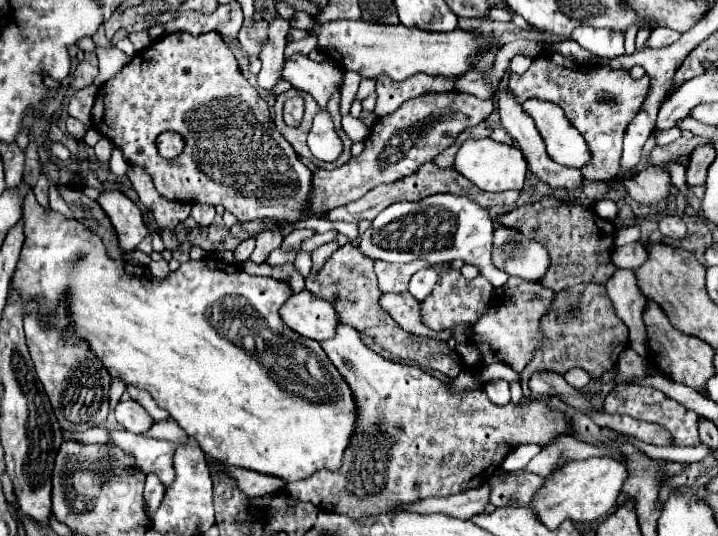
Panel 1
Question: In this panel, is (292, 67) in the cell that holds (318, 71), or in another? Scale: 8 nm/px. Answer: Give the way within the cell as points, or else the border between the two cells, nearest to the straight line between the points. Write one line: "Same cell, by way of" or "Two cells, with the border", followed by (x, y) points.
Same cell, by way of (305, 72)

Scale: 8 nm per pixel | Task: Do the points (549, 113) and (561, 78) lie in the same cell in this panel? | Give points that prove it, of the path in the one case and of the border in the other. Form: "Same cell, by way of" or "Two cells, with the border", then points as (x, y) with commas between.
Two cells, with the border (522, 105), (527, 100), (539, 99), (553, 102), (553, 104), (563, 109), (567, 120), (583, 136), (591, 151), (591, 160), (581, 169)

